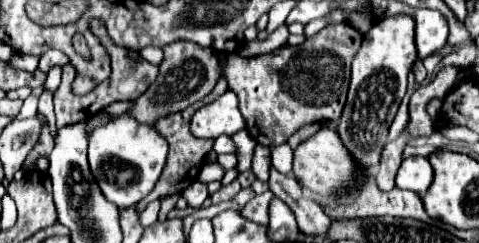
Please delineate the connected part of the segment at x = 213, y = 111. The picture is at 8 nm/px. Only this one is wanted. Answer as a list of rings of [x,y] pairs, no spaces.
[[[226,89],[218,99],[194,111],[190,131],[202,139],[216,139],[218,135],[234,135],[244,129],[244,117],[238,109],[238,97]]]

